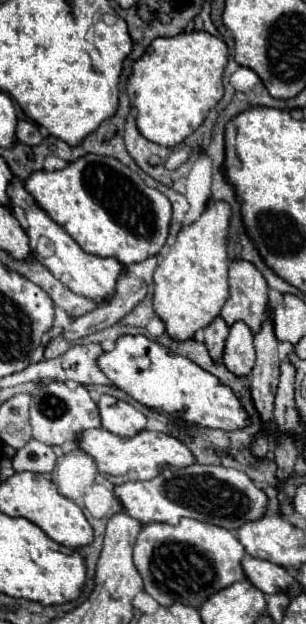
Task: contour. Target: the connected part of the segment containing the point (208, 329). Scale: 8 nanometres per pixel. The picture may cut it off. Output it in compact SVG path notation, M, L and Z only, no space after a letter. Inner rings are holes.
M217 316L217 318L215 318L209 326L205 326L205 330L203 330L205 344L207 344L209 354L211 354L211 358L213 358L215 362L221 360L227 334L229 334L229 326L225 324L225 320L223 320L221 316Z

